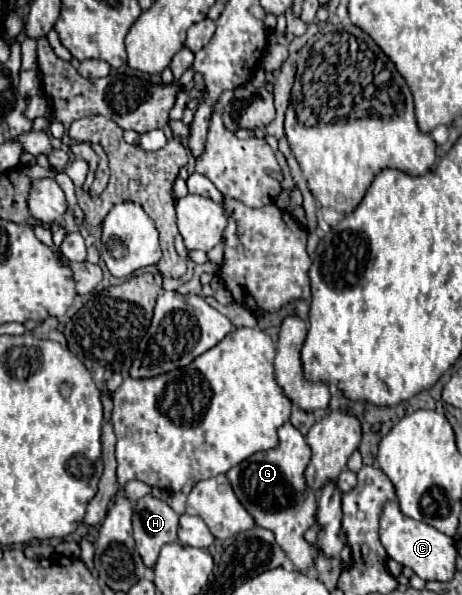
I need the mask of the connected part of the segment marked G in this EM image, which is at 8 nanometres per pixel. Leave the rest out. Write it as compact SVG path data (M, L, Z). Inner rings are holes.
M290 422L278 428L280 444L266 452L256 452L238 466L228 470L228 478L232 488L242 502L242 506L250 512L258 526L274 532L276 542L282 546L292 564L310 574L314 570L314 546L304 540L304 532L316 522L316 494L306 486L304 470L310 462L310 446L306 444L300 430L296 430Z

